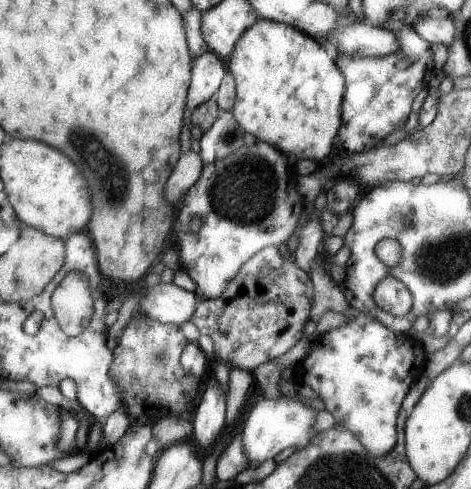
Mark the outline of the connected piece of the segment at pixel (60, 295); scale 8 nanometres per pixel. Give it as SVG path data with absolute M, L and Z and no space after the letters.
M70 272L53 291L51 306L59 328L67 336L80 335L90 325L94 315L94 298L88 276Z

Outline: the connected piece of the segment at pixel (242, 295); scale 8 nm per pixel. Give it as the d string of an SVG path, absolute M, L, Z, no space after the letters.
M271 245L246 260L238 275L230 280L223 295L216 299L201 298L190 322L196 325L201 335L212 338L213 353L218 360L228 362L230 367L253 372L258 366L288 352L303 338L304 327L310 318L312 296L314 286L309 274L300 270L290 259L283 258L279 249Z

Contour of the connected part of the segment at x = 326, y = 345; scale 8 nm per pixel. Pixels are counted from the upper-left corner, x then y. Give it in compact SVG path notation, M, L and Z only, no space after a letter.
M350 305L342 312L348 321L323 335L312 346L308 356L296 368L297 381L310 386L322 398L327 412L334 416L335 423L346 428L358 441L375 456L387 456L396 447L396 416L404 396L408 394L412 382L423 376L427 364L427 352L423 344L407 332L396 332L386 328L368 313L360 312Z

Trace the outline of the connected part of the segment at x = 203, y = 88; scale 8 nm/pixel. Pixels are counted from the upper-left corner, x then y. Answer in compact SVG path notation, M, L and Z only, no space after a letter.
M207 51L194 60L193 83L190 84L190 110L211 99L221 88L226 70L216 53Z

